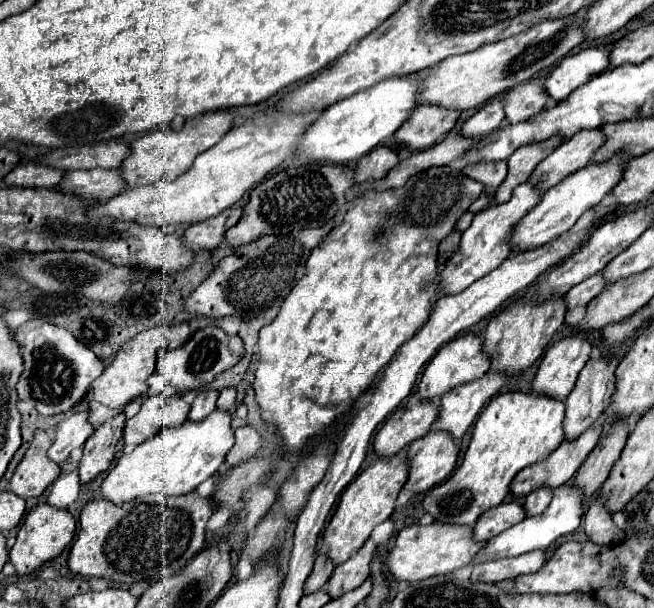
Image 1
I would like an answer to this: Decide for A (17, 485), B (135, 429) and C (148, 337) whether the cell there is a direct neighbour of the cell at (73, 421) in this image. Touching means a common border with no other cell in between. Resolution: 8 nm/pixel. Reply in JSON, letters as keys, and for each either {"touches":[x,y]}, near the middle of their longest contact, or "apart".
{"A":{"touches":[49,457]},"B":"apart","C":{"touches":[89,421]}}

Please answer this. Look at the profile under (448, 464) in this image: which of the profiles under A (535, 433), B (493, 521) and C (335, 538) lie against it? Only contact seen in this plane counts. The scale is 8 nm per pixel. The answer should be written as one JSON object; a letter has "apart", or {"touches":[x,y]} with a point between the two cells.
{"A":{"touches":[441,482]},"B":"apart","C":{"touches":[408,467]}}

